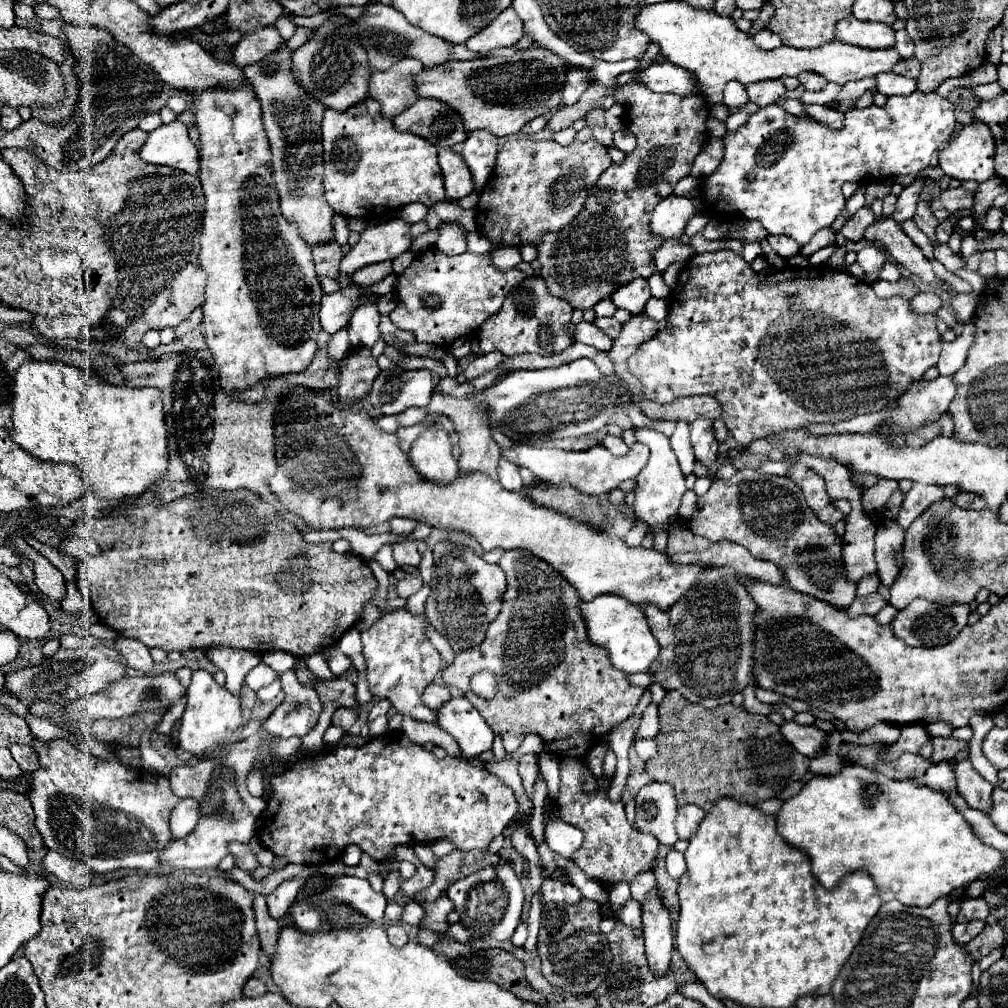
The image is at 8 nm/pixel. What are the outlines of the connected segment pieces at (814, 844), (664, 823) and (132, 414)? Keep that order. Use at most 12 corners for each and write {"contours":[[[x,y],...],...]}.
{"contours":[[[861,766],[775,820],[831,890],[927,906],[1003,854],[943,792]],[[671,784],[635,794],[635,824],[673,846],[677,802]],[[21,364],[11,438],[85,494],[169,468],[163,394]]]}

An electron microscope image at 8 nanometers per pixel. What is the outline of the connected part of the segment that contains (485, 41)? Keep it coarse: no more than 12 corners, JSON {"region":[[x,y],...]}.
{"region":[[503,10],[483,32],[467,40],[479,54],[515,46],[523,38],[523,20]]}

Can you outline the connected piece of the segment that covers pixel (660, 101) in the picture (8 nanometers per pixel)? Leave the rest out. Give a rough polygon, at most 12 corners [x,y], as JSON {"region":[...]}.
{"region":[[615,90],[637,148],[535,244],[553,296],[593,308],[655,272],[647,224],[689,176],[701,94]]}

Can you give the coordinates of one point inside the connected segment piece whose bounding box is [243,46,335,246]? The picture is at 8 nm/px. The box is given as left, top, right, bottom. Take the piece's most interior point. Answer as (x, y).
(292, 120)

